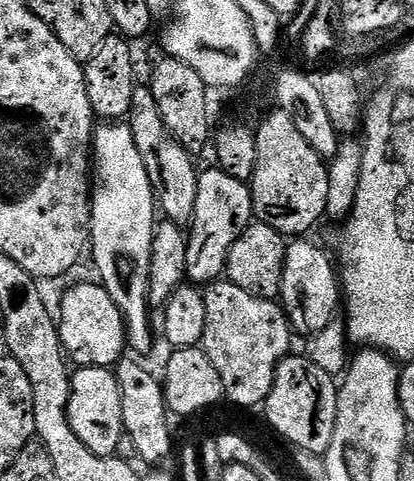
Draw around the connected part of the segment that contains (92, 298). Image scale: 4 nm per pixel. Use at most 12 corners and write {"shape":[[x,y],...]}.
{"shape":[[98,283],[57,307],[59,340],[76,368],[114,368],[127,327]]}

